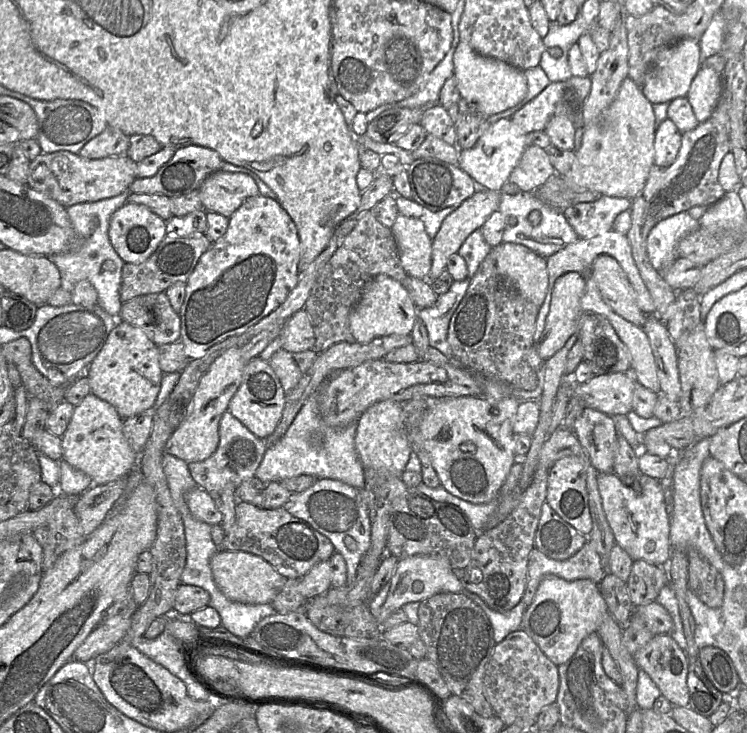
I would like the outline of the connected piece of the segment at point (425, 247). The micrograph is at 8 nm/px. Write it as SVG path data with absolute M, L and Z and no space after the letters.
M399 213L391 231L407 275L427 280L431 269L432 239L427 234L424 223Z

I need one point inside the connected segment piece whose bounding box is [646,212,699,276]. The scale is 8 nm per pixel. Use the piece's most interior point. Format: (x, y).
(662, 241)

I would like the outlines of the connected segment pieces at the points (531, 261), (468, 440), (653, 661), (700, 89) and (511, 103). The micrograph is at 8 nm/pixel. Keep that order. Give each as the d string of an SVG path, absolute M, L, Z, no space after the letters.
M503 242L492 251L500 271L505 271L519 293L540 307L548 288L546 259L514 243Z
M445 396L421 399L426 400L426 408L429 408L431 426L438 428L432 434L432 439L423 439L419 426L414 428L408 435L409 443L417 443L427 451L441 485L452 495L473 504L486 504L496 499L514 464L516 454L512 424L520 402L513 396L499 400L488 400L477 396Z
M654 635L633 655L633 659L673 707L688 706L688 659L670 635Z
M701 65L686 95L699 124L711 117L722 92L722 74Z
M464 41L457 45L453 66L453 76L456 78L460 96L487 116L514 107L527 93L528 86L523 70L499 59L483 56Z

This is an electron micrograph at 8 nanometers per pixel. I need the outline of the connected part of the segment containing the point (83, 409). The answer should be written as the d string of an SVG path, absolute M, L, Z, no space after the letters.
M89 393L74 407L68 428L61 437L62 459L87 474L93 485L103 485L128 476L138 469L139 456L123 433L123 420L111 404Z

